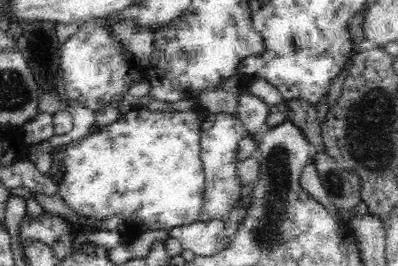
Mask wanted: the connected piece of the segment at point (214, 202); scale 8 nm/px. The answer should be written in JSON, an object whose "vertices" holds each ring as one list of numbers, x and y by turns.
{"vertices":[[230,112,207,113,204,118,203,135,200,138,201,160,205,174,205,194,204,202,198,212,198,221,207,223,222,216,235,208,234,202,240,198,241,188,240,176,236,163,238,160,238,150,240,142,246,136,244,124,239,120,239,116,234,116]]}

